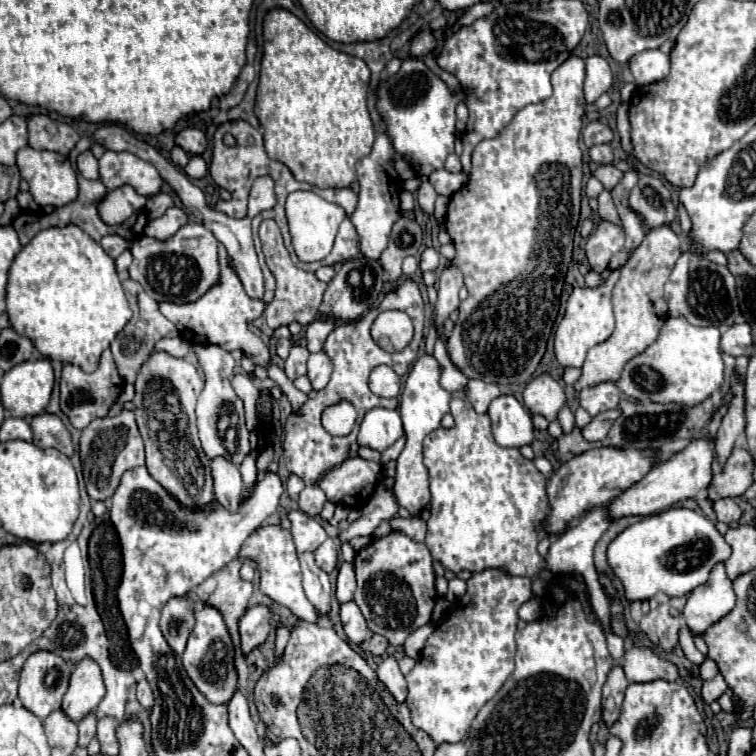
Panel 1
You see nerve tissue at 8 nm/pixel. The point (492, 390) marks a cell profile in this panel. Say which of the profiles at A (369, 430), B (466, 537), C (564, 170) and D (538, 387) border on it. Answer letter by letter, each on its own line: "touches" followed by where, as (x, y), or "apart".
A: apart
B: touches (470, 401)
C: touches (485, 381)
D: apart

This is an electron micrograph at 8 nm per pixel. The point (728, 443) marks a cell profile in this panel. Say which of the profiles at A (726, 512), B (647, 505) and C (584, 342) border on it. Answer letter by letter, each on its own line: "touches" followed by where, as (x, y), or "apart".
A: apart
B: touches (715, 453)
C: apart

